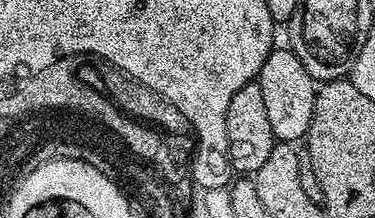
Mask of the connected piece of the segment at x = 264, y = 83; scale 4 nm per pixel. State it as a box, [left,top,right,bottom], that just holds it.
[256,48,316,144]

